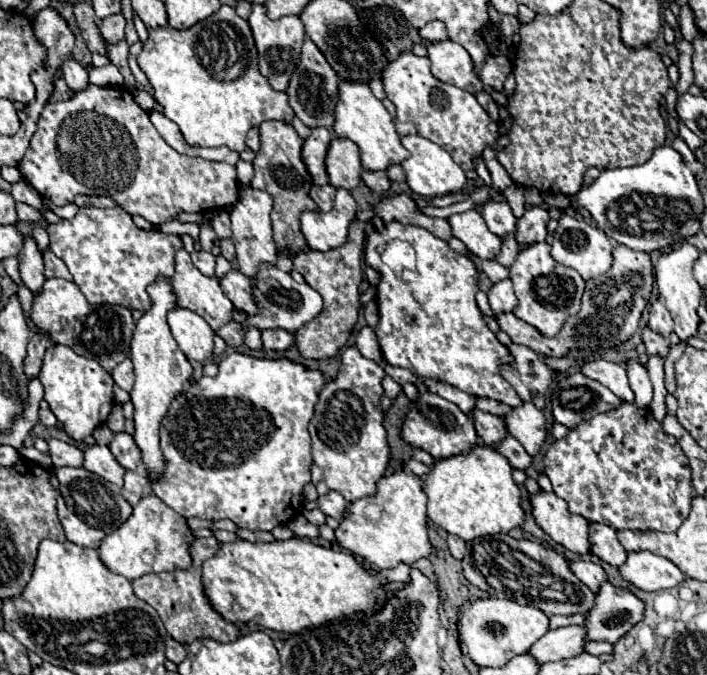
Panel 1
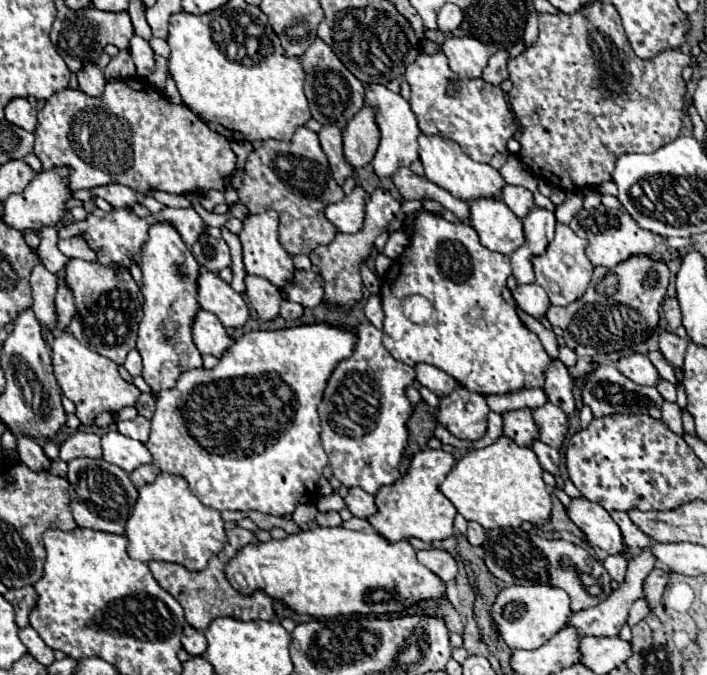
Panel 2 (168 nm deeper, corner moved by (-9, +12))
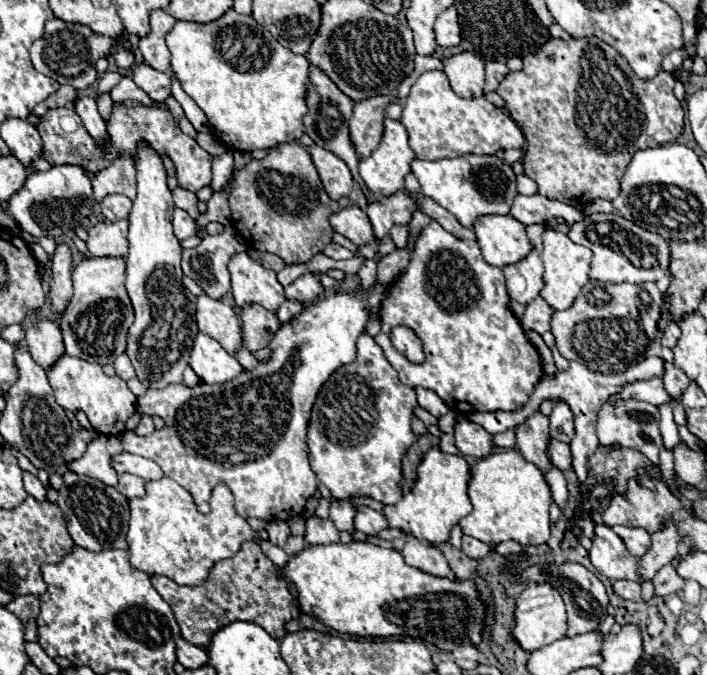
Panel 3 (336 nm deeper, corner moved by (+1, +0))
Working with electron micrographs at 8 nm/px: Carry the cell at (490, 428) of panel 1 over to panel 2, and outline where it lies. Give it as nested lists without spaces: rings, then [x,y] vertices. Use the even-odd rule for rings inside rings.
[[[512,410],[502,414],[504,420],[504,436],[514,440],[518,446],[530,446],[538,438],[538,428],[532,420],[532,410]]]

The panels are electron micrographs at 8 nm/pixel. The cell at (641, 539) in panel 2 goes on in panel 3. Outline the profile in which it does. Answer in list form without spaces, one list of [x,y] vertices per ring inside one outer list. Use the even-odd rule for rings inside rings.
[[[612,526],[612,530],[624,540],[626,548],[634,556],[644,556],[644,552],[650,548],[650,534],[644,532],[644,528],[628,528],[628,526]]]

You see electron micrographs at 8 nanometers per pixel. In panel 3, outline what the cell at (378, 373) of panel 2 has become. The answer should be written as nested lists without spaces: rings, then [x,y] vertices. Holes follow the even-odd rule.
[[[364,332],[358,338],[356,360],[338,368],[322,384],[308,424],[310,466],[336,500],[360,492],[384,504],[396,504],[402,498],[402,460],[416,442],[410,430],[416,406],[414,390],[400,382],[382,348]]]

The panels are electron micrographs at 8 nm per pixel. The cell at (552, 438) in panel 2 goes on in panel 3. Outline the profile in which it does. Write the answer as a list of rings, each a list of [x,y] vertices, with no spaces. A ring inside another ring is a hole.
[[[550,440],[550,460],[556,468],[560,468],[562,472],[564,470],[570,470],[572,468],[572,454],[570,454],[570,446],[564,444],[564,442],[558,442],[558,440]]]

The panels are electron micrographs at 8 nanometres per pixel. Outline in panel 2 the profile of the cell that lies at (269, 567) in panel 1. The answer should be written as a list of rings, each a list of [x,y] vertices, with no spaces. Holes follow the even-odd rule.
[[[316,526],[284,540],[250,542],[226,562],[224,574],[232,588],[244,596],[262,590],[286,608],[314,618],[400,612],[414,602],[444,594],[444,582],[416,560],[416,550],[410,542],[402,540],[390,546],[376,532],[354,532],[340,526]]]

